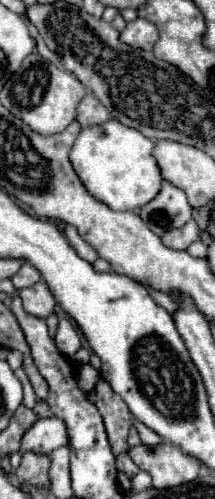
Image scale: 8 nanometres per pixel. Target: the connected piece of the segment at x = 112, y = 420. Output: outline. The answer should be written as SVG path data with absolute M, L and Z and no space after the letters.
M101 380L95 388L95 394L97 394L97 408L105 420L105 430L107 430L107 436L109 436L109 442L113 446L113 454L121 454L121 452L127 452L129 446L127 446L127 434L129 434L129 428L133 426L133 416L127 408L127 404L123 402L123 398L119 394L115 394L111 390L111 386Z

